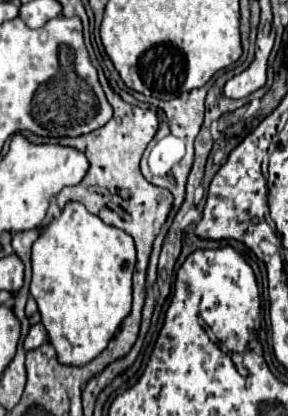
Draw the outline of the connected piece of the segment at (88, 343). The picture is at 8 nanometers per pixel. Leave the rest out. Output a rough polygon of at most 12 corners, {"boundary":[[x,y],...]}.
{"boundary":[[80,202],[32,246],[60,364],[86,366],[132,308],[136,246]]}

